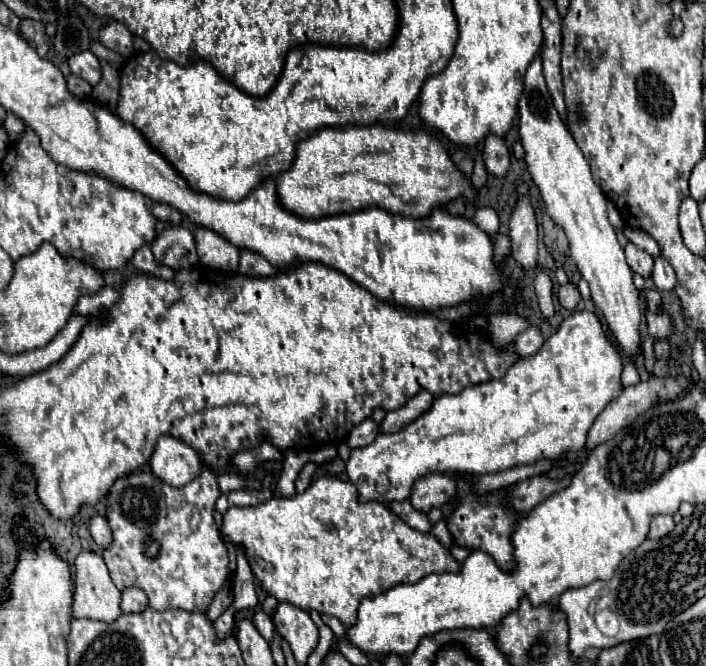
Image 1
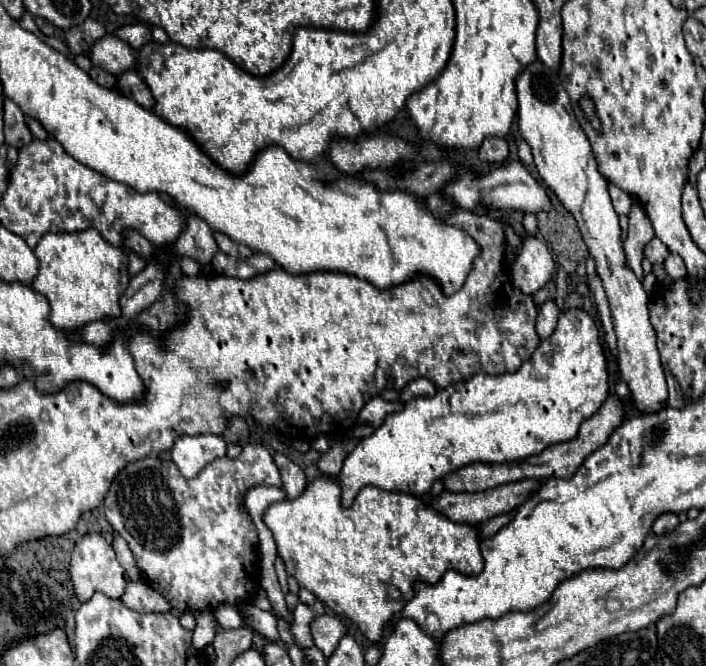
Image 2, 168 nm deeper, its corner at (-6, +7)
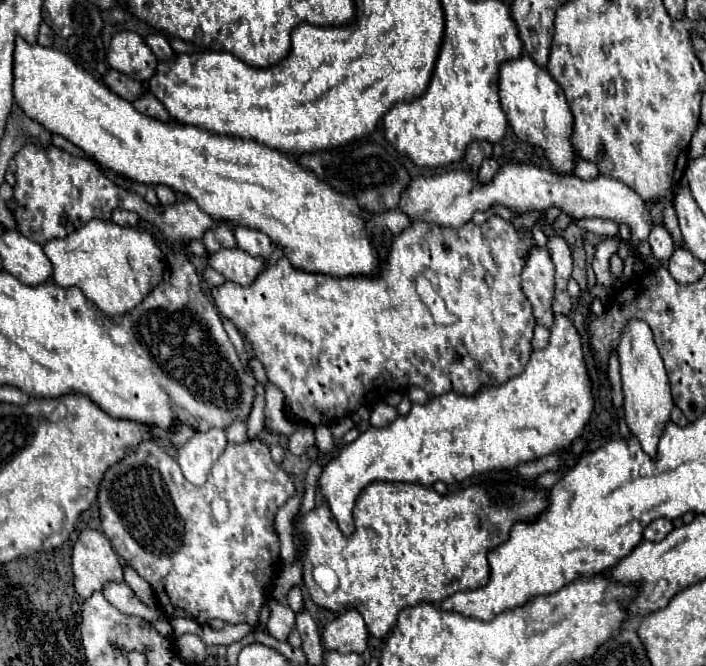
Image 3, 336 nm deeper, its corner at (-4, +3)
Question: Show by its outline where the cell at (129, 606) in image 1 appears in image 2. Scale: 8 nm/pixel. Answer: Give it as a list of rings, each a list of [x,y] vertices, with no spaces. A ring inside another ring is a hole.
[[[144,580],[128,582],[122,602],[136,612],[168,612],[170,604],[166,604],[164,596],[154,592]]]

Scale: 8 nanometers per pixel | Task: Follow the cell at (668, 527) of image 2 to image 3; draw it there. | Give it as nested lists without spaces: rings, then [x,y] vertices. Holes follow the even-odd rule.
[[[656,518],[656,520],[652,520],[652,522],[646,526],[646,530],[644,530],[644,540],[660,542],[660,540],[664,540],[664,536],[666,536],[672,528],[674,528],[674,526],[672,526],[670,520],[666,520],[666,518]]]

